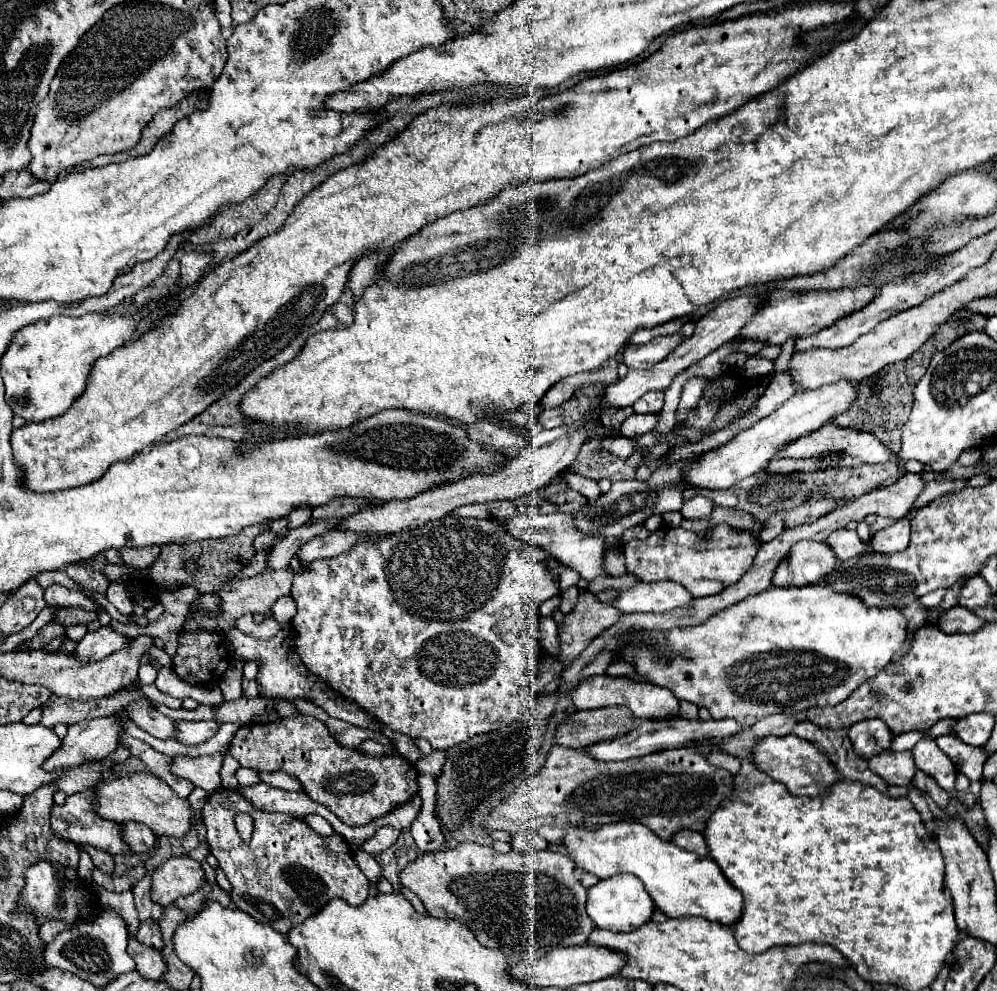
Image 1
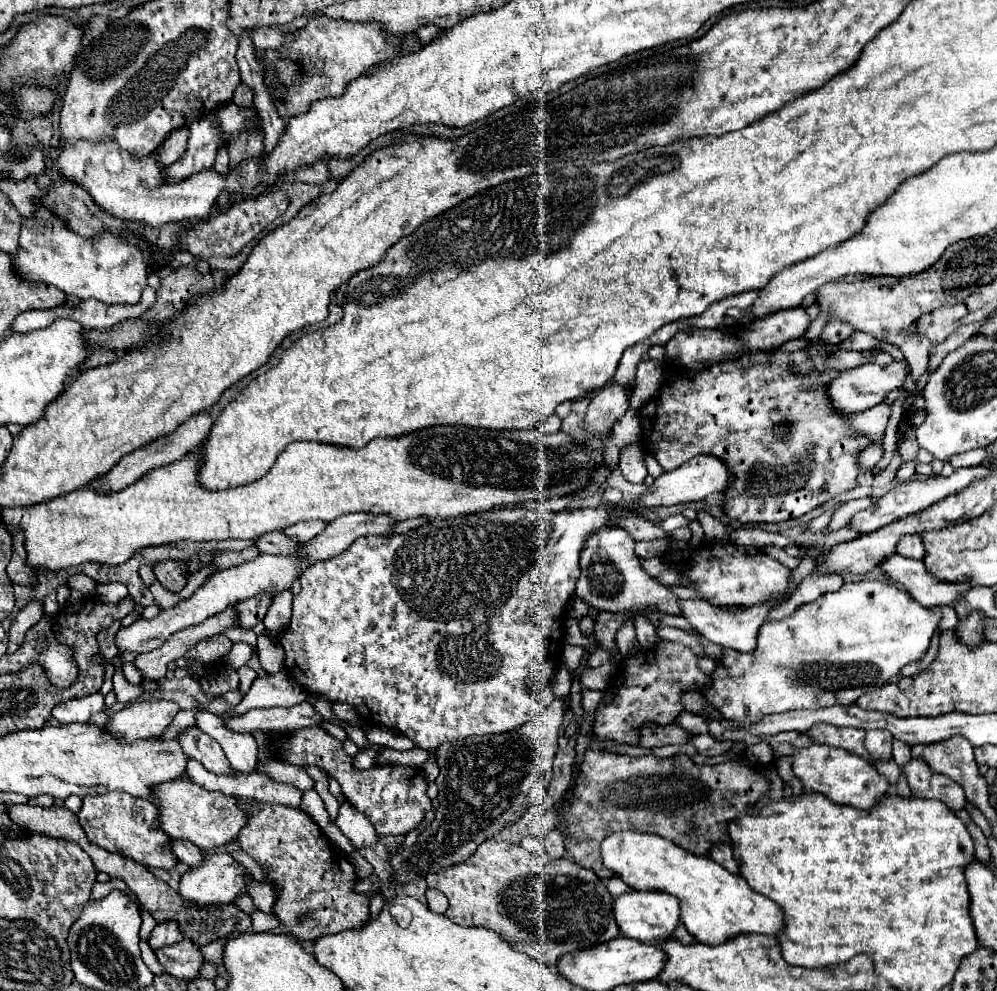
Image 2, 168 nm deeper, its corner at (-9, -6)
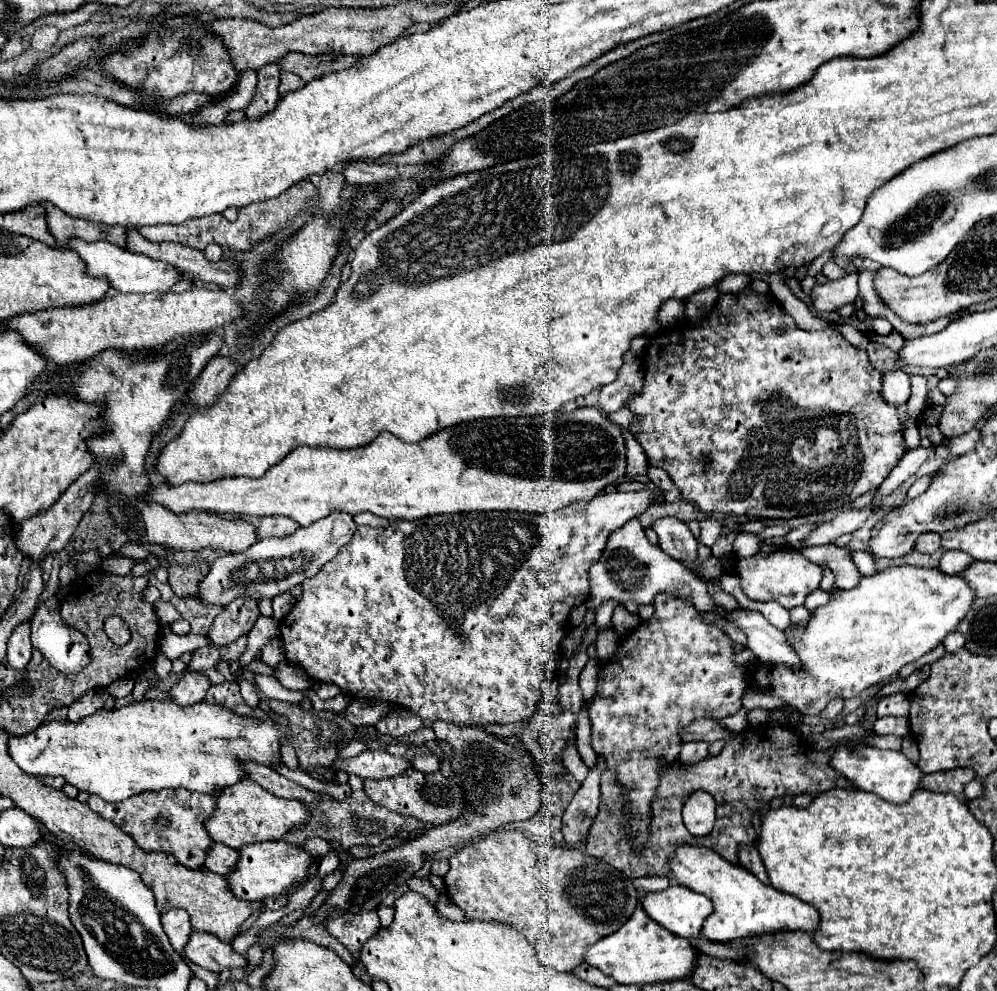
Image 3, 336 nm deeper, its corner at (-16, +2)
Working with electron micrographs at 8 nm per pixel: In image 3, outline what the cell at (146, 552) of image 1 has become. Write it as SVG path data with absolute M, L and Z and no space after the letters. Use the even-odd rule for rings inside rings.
M198 562L198 564L172 564L168 568L168 584L178 596L196 596L196 584L208 574L210 564Z

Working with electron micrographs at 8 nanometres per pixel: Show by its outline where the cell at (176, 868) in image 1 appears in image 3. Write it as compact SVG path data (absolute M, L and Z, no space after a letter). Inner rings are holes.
M256 842L238 848L238 862L226 874L226 882L230 892L240 900L262 900L266 896L284 894L294 882L300 882L306 876L308 866L314 862L312 856L298 850L294 844L284 842Z

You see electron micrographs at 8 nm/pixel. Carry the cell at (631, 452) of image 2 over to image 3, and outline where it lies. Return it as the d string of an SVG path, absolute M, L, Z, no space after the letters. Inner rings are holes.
M648 466L648 478L650 478L656 486L660 486L664 492L670 492L670 490L672 490L672 480L670 480L670 476L668 476L662 468L658 468L658 466Z

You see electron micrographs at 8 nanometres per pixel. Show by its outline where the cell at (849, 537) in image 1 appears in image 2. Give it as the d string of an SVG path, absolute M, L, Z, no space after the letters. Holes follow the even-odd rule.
M893 554L881 566L893 584L909 590L923 606L953 606L973 584L949 584L925 572L925 562Z

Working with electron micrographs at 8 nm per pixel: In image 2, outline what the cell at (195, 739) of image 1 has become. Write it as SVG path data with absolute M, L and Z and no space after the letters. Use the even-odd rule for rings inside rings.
M301 702L289 708L253 708L227 722L231 730L247 734L251 734L253 730L263 730L263 732L275 730L285 734L305 726L323 726L323 724L325 724L323 716L309 702Z

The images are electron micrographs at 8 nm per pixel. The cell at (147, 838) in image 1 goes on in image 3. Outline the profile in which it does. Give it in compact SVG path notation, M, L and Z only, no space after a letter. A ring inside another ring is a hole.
M212 842L210 850L206 852L204 868L216 874L226 874L236 860L238 860L238 852L234 848L228 848L226 844L220 842Z

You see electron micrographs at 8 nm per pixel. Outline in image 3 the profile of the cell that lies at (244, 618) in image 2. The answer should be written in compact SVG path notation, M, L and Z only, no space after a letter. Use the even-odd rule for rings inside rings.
M244 596L244 600L232 600L232 604L228 604L228 608L222 608L222 612L216 616L208 638L216 648L226 646L240 636L246 636L254 628L258 616L258 600L248 596Z

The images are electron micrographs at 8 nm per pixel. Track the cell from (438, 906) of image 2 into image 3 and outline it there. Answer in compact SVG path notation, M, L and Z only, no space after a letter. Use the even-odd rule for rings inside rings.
M440 894L438 902L436 902L436 910L446 916L446 918L452 918L452 920L466 920L464 912L454 904L454 900L448 896L448 894Z

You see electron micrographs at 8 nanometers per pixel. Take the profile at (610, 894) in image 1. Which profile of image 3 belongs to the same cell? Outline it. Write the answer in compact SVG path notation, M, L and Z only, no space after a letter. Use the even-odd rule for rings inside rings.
M678 884L662 892L646 892L640 904L654 922L682 938L698 936L702 922L712 912L712 902L706 896Z

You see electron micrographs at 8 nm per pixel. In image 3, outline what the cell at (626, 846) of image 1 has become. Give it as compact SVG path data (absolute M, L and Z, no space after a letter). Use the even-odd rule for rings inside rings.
M676 844L674 852L670 854L668 868L670 880L712 900L714 912L708 916L708 920L704 920L702 928L702 936L712 942L746 942L752 936L778 930L816 930L818 916L810 904L804 904L792 894L784 894L780 890L774 890L772 886L762 884L752 872L742 866L730 864L712 848Z

